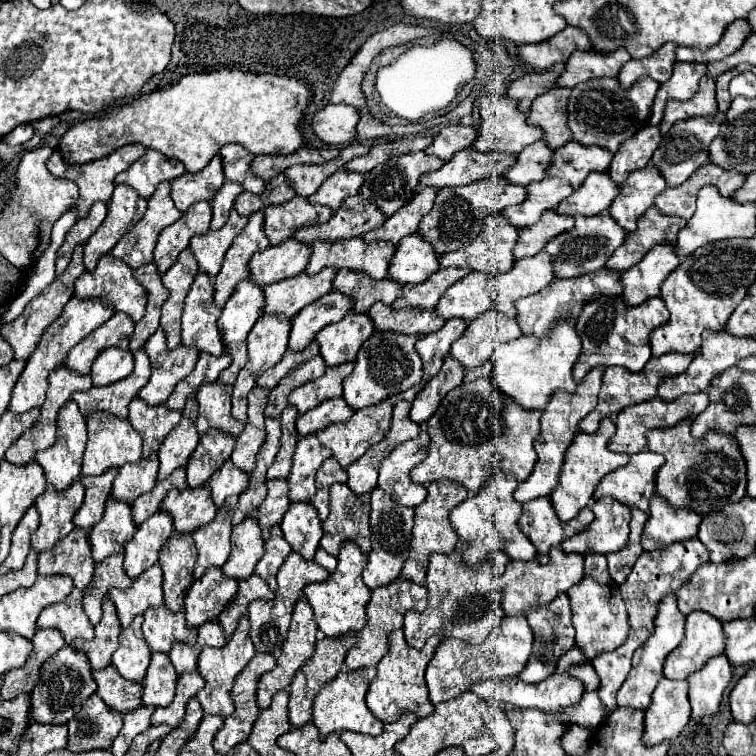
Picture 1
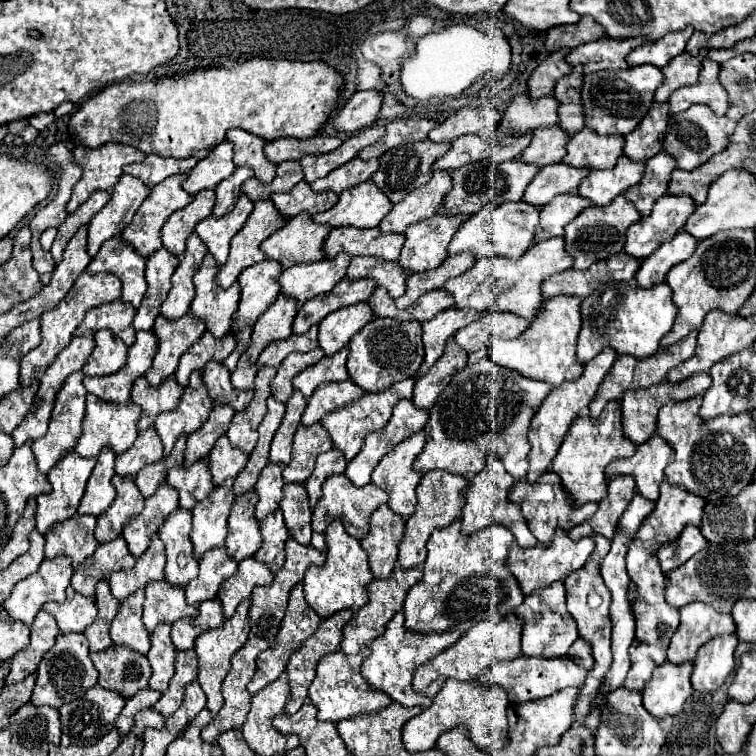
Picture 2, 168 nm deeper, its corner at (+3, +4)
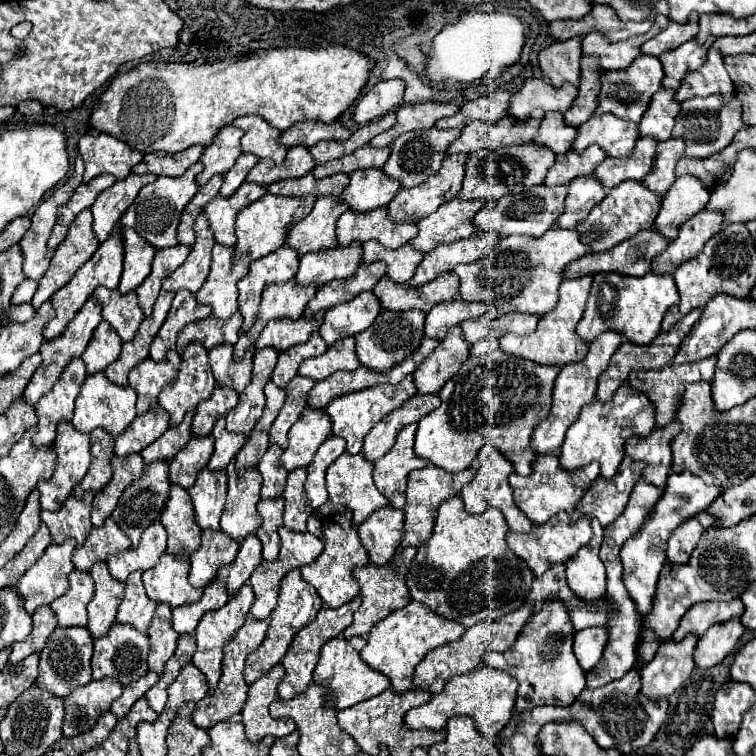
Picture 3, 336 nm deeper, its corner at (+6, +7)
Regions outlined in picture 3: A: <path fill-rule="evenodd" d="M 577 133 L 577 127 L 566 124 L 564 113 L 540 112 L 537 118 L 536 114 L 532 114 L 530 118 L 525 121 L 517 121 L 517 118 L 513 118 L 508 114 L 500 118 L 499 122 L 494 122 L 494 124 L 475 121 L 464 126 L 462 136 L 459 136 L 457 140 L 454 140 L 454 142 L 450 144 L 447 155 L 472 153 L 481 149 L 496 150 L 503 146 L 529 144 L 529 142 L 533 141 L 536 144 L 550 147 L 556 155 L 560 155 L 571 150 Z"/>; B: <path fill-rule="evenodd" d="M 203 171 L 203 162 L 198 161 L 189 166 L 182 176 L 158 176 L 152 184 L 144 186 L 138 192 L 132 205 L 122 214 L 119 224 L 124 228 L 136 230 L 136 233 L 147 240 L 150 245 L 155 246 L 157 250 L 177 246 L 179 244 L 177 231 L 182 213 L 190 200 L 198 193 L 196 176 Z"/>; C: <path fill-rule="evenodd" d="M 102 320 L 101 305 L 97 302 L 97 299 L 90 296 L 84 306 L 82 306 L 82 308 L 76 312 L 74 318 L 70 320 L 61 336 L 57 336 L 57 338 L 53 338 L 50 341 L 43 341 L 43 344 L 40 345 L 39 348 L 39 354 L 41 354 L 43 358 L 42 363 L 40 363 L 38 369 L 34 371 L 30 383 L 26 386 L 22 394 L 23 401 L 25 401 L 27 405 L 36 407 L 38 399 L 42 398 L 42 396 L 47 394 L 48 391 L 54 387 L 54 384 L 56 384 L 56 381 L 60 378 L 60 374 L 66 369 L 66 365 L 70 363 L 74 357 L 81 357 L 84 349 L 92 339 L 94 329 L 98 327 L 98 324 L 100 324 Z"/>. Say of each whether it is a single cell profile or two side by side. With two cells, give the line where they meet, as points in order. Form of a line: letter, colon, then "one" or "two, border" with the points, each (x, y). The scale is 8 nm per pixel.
A: two, border (545, 113), (538, 127), (534, 140)
B: one
C: one

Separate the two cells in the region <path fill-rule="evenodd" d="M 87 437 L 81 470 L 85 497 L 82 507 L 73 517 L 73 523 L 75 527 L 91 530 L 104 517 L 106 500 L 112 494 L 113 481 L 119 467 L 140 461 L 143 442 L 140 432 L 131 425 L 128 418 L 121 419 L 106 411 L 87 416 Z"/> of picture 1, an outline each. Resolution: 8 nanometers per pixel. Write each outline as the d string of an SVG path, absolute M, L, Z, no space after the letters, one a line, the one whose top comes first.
M106 411L87 416L86 450L83 453L82 476L101 475L111 467L119 468L140 461L142 456L142 436L131 425L128 418L121 419Z
M111 467L101 475L82 476L85 497L82 507L73 517L75 527L91 530L93 525L102 521L106 500L112 494L113 481L118 471L119 468Z

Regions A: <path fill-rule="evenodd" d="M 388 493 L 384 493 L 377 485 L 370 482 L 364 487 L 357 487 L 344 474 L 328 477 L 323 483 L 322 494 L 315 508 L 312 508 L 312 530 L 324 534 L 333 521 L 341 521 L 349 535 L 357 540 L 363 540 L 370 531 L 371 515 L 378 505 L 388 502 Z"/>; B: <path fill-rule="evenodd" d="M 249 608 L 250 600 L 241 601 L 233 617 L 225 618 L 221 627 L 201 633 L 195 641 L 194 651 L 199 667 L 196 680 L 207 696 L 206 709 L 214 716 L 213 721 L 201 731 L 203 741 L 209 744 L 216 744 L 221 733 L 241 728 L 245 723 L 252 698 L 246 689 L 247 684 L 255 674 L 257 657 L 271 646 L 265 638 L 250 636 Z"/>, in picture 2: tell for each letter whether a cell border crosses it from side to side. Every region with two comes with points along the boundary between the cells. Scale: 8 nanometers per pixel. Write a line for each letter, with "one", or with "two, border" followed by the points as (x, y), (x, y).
A: one
B: two, border (250, 636), (230, 660), (228, 671), (220, 688), (223, 702), (221, 708), (214, 716)

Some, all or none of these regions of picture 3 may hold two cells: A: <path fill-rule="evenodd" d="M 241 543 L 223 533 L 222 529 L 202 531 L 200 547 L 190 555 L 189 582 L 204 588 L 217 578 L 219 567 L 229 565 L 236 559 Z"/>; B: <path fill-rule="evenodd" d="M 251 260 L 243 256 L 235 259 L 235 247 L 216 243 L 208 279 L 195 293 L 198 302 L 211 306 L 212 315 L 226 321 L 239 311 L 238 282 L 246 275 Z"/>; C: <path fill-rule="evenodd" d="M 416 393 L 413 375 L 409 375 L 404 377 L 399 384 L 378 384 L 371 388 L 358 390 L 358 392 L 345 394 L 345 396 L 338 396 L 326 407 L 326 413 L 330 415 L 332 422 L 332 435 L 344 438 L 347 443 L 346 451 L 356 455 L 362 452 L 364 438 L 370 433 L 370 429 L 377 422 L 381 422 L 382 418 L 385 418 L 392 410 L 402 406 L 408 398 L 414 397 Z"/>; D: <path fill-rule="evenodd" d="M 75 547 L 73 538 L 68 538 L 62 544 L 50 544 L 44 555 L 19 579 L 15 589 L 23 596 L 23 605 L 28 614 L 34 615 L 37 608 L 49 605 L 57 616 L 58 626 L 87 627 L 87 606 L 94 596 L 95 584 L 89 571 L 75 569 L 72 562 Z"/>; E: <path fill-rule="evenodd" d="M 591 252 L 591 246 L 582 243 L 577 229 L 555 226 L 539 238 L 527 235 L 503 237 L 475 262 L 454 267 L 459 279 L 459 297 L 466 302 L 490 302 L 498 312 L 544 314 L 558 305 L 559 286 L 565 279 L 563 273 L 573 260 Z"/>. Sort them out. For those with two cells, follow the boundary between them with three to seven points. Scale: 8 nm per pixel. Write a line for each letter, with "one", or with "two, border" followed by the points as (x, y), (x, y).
A: one
B: one
C: one
D: two, border (75, 569), (68, 577), (68, 589), (49, 605)
E: one

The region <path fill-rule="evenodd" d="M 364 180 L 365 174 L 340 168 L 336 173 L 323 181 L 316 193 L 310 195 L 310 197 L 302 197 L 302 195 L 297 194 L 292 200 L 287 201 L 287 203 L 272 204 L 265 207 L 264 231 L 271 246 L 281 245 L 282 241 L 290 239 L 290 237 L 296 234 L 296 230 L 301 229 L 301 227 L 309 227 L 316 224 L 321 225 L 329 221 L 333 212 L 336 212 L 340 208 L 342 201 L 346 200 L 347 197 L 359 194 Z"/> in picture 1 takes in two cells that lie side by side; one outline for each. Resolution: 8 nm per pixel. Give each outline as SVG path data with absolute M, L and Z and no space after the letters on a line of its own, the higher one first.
M340 168L323 181L316 193L307 197L308 202L328 206L332 212L336 212L347 197L359 194L364 180L365 174Z
M297 194L287 203L268 205L264 214L264 231L271 246L274 246L290 239L301 227L326 223L331 219L333 212L330 207L310 204L307 197Z

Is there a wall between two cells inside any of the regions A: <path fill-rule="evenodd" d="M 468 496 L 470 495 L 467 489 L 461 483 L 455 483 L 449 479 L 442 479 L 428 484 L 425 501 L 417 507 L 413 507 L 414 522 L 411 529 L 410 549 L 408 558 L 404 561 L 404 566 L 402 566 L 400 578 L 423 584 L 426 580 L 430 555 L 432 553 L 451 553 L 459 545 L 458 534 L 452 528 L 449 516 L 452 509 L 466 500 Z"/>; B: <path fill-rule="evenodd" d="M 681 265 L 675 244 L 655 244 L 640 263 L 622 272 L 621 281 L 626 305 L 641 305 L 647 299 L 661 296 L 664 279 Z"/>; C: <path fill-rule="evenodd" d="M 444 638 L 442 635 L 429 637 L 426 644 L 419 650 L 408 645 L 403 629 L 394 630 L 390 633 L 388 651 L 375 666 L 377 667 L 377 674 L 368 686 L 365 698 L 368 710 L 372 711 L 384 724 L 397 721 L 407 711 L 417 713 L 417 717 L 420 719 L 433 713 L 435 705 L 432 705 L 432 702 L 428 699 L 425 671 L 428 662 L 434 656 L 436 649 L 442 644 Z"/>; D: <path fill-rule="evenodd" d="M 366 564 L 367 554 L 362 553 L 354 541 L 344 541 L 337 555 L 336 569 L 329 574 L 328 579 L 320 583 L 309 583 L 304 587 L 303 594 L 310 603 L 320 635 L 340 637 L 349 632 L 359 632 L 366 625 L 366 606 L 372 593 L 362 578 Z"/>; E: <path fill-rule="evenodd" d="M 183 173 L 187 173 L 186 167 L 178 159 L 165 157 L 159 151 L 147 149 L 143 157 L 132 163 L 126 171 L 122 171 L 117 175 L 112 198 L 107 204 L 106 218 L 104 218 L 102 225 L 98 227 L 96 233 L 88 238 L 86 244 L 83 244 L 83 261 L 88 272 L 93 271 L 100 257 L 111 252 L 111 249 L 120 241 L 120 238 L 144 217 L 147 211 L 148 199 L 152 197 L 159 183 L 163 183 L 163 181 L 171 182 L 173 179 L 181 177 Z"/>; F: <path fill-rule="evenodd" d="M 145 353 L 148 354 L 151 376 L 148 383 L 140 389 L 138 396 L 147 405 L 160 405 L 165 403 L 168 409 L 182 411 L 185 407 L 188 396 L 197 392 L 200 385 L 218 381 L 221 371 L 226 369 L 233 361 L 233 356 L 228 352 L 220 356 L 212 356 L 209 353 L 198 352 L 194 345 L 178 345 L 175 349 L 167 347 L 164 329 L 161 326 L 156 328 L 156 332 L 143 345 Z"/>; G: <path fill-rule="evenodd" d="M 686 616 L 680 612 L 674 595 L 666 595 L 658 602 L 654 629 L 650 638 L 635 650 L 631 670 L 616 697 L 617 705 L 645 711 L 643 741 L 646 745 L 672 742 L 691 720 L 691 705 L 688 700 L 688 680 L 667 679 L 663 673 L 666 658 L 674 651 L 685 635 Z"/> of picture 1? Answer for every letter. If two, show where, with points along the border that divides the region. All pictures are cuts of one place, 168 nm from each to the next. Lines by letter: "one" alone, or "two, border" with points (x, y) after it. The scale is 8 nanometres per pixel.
A: one
B: one
C: one
D: one
E: two, border (115, 184), (128, 184), (139, 196), (147, 200)
F: two, border (199, 352), (193, 368), (171, 391), (165, 402)
G: two, border (664, 677), (655, 685), (651, 692), (651, 699), (645, 711)

